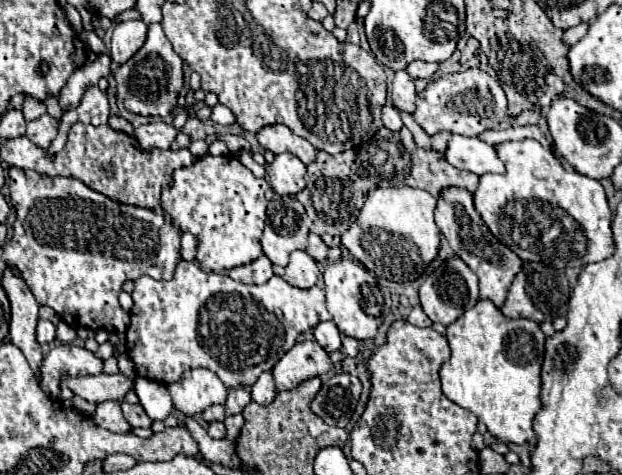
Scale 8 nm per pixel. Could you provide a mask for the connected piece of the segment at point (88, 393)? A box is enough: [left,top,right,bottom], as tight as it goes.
[62,374,134,402]

